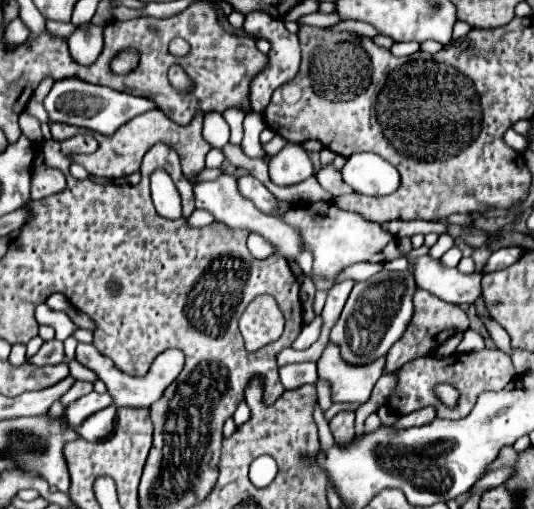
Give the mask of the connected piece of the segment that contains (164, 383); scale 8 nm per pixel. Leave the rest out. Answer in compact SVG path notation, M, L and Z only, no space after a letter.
M80 342L80 346L76 348L76 360L82 362L84 366L92 368L92 370L100 376L100 380L108 386L110 396L114 398L114 404L116 404L118 408L122 408L122 406L148 408L148 406L154 404L154 402L162 396L162 392L176 380L176 376L182 372L182 366L184 366L184 356L182 356L180 350L166 350L166 352L162 352L162 354L158 356L158 360L154 362L154 366L150 368L150 372L148 372L146 376L136 378L136 376L130 376L130 374L124 374L122 370L118 370L110 358L104 358L92 344L84 344L84 342Z

